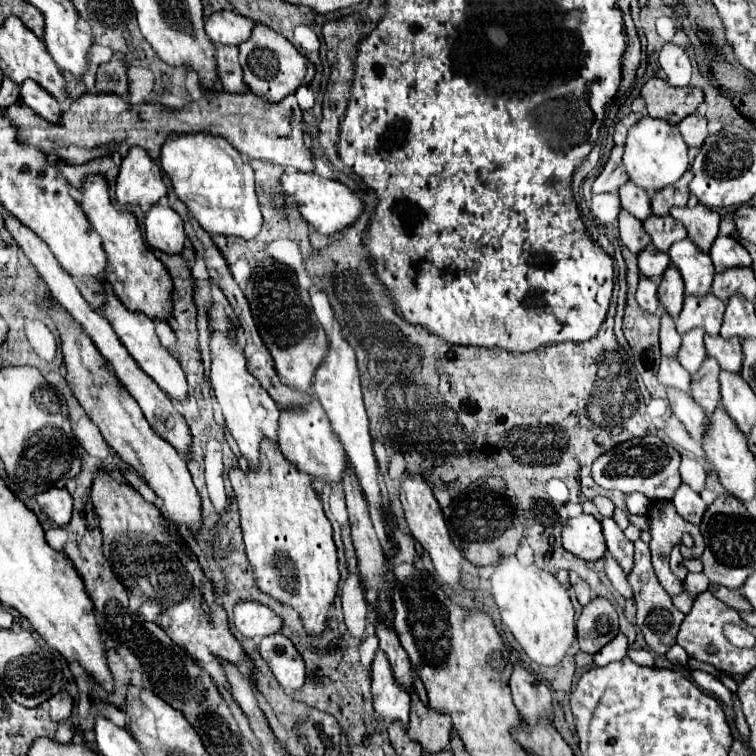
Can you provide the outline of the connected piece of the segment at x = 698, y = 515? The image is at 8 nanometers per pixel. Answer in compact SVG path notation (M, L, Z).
M683 484L677 492L675 492L675 498L673 498L673 504L675 504L675 510L679 512L679 516L683 516L685 520L689 520L691 524L701 524L703 520L703 512L707 510L705 502L701 500L701 496L697 492L693 492L687 484Z

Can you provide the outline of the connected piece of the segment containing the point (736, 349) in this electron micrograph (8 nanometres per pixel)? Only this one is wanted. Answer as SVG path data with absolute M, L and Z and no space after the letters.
M705 336L707 354L713 356L723 370L739 372L743 362L741 340L723 340L723 336Z

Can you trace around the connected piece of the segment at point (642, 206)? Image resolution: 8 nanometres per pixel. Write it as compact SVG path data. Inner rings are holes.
M627 182L619 188L619 196L621 196L621 206L635 218L645 220L651 214L651 202L647 192L643 192L643 188Z

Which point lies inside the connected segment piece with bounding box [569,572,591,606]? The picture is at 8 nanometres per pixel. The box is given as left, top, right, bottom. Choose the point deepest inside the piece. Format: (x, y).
(582, 590)

